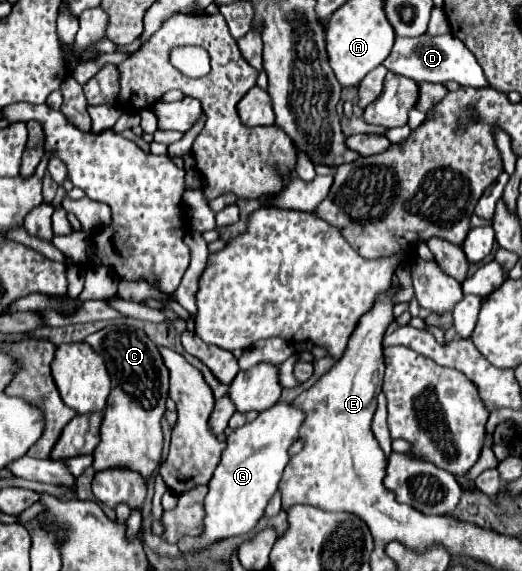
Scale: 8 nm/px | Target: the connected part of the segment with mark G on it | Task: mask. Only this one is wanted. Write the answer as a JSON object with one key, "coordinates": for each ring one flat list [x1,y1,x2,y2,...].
{"coordinates":[[274,404,272,408,260,412,254,422,244,424,228,436,228,446,222,452,222,460,208,482,202,532,180,540,180,552,204,552,210,544,248,534,258,524,268,500,278,490,278,482,288,464,288,448,298,438,302,420,304,414,298,408,292,408,290,404]]}

